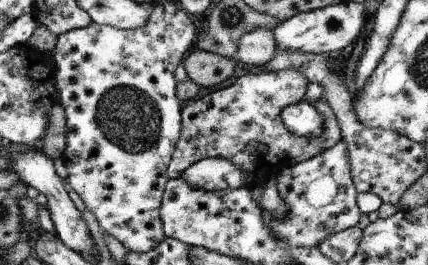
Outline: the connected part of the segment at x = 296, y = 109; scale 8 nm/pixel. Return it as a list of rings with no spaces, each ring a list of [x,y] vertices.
[[[304,100],[283,108],[281,117],[291,133],[310,138],[320,136],[323,132],[325,120],[317,110],[318,105],[312,105]]]

